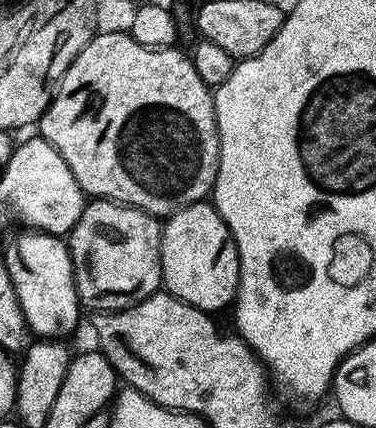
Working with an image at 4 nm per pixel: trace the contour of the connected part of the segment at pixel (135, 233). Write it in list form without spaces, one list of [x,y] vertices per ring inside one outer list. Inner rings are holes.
[[[92,199],[85,202],[82,209],[82,217],[78,217],[78,223],[74,225],[74,229],[66,237],[68,244],[68,252],[72,258],[72,276],[76,282],[76,296],[80,299],[81,308],[92,310],[92,313],[103,313],[106,311],[121,311],[130,305],[134,305],[138,301],[142,301],[146,297],[155,295],[162,287],[162,265],[160,264],[160,233],[162,223],[159,218],[150,213],[146,213],[137,207],[131,207],[125,203],[115,203],[113,199]]]

